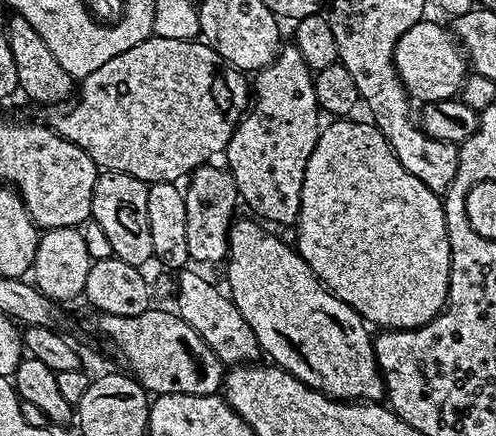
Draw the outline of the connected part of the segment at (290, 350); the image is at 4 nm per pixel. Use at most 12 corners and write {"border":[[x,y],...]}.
{"border":[[229,229],[227,292],[262,353],[380,401],[374,337],[292,243]]}

